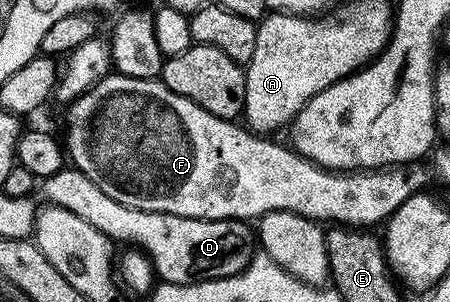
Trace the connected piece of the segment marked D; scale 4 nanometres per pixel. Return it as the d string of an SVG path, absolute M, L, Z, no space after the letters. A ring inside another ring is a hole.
M74 168L58 170L53 176L42 179L41 190L42 186L43 194L47 197L46 201L50 205L65 208L69 212L73 212L73 216L81 216L81 220L93 224L93 228L97 228L97 232L101 232L111 239L112 243L131 242L127 244L134 244L138 249L144 251L148 260L151 261L151 267L155 269L156 275L163 282L186 286L189 282L205 282L208 278L228 278L246 270L257 253L256 235L253 233L252 227L250 230L247 227L250 225L243 220L182 218L172 214L151 214L147 210L129 208L125 204L113 200L113 196L105 196L105 192L101 192L101 188L97 188L97 184L93 184L93 180L89 180L89 176L85 176L80 170Z

